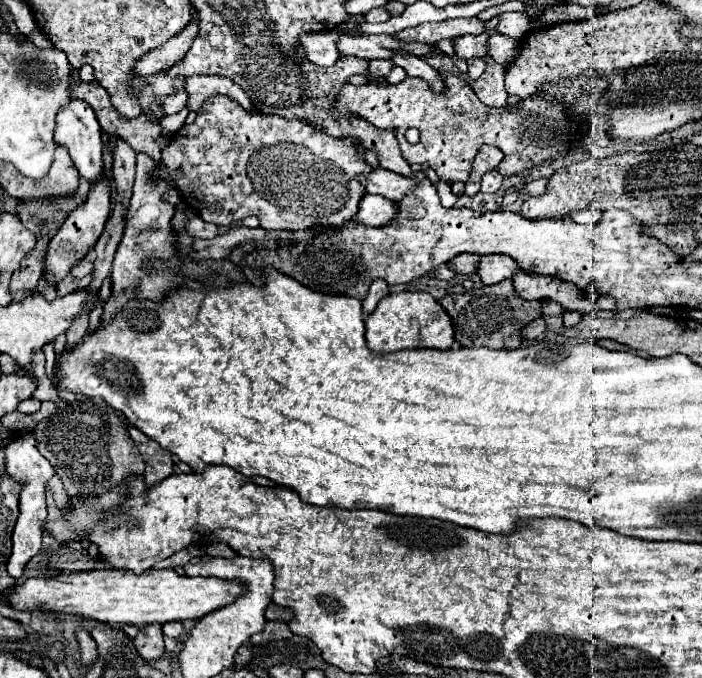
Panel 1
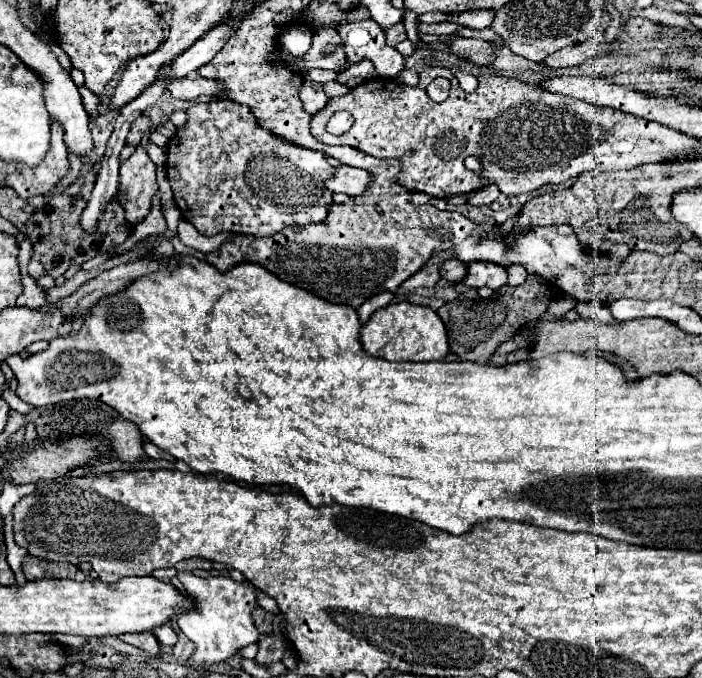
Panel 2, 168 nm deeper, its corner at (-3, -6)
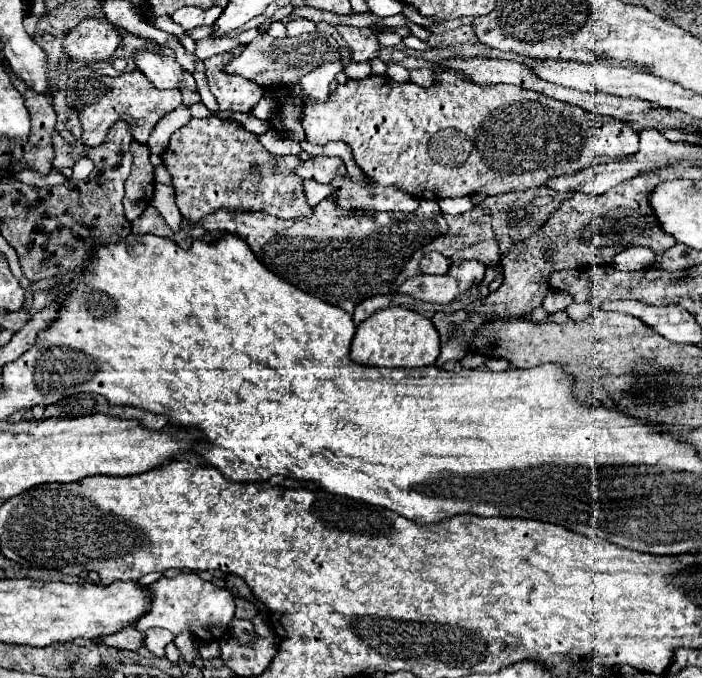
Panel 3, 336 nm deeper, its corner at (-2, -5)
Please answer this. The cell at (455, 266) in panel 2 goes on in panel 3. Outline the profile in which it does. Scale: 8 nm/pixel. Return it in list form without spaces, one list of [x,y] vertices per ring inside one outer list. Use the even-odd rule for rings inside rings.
[[[431,251],[421,259],[421,271],[423,273],[433,273],[433,275],[439,273],[439,275],[443,275],[443,273],[449,271],[449,265],[451,265],[451,261],[447,257],[443,257],[441,253],[437,253],[437,251]]]

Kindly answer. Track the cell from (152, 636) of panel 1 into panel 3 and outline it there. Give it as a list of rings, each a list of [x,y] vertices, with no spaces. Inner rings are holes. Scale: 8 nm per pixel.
[[[127,627],[127,629],[121,629],[119,633],[105,635],[99,641],[117,649],[139,649],[143,645],[143,633],[137,631],[135,627]]]

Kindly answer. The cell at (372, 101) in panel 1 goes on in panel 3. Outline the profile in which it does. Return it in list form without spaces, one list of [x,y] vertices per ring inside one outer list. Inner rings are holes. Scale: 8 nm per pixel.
[[[437,71],[435,87],[429,89],[411,81],[397,83],[387,75],[369,75],[361,81],[349,79],[331,91],[325,103],[307,101],[301,123],[309,143],[349,143],[357,165],[375,183],[399,187],[417,199],[465,197],[475,193],[503,195],[511,191],[527,191],[531,187],[545,187],[553,177],[573,175],[587,167],[633,155],[639,143],[639,133],[627,121],[591,115],[581,107],[559,103],[557,99],[521,87],[479,87],[479,83],[471,83],[471,79],[455,75],[455,71]],[[459,157],[467,159],[459,165]]]

